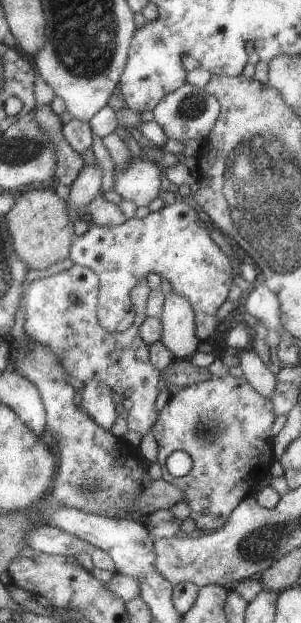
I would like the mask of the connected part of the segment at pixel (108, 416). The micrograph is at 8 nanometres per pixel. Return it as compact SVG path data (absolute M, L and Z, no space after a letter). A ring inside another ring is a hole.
M90 382L84 386L82 394L82 410L86 412L102 429L110 431L120 416L119 406L112 401L113 391L102 382Z

